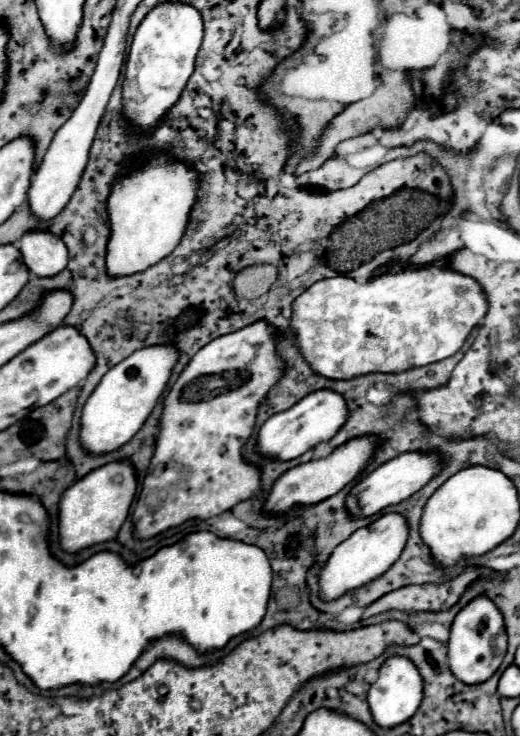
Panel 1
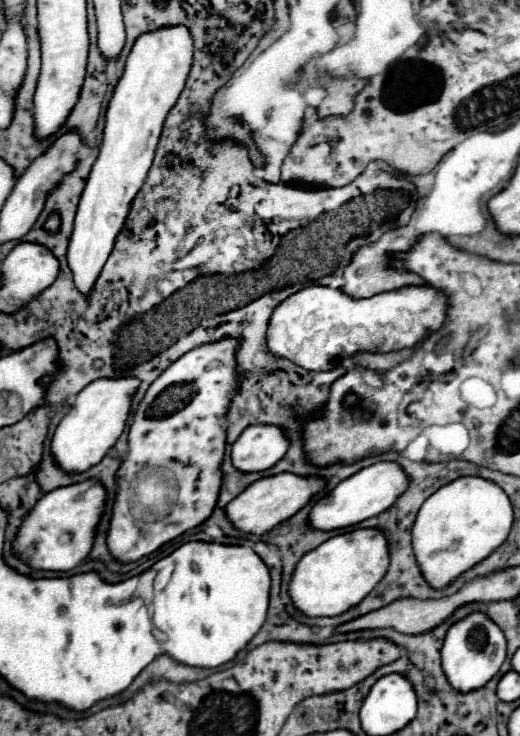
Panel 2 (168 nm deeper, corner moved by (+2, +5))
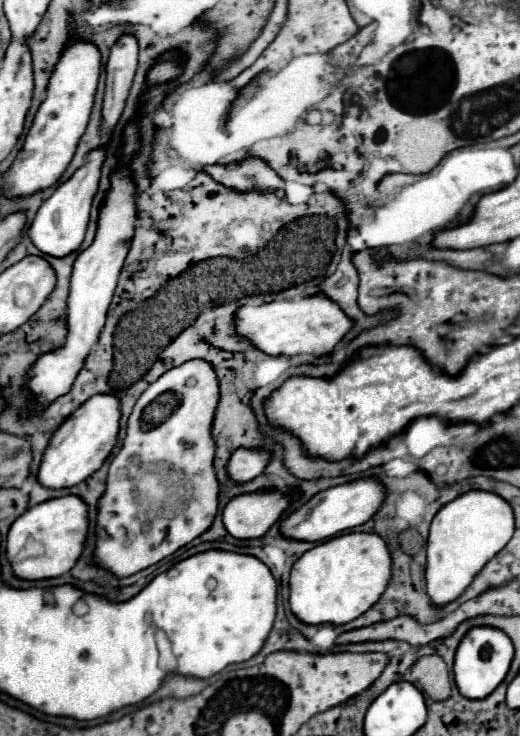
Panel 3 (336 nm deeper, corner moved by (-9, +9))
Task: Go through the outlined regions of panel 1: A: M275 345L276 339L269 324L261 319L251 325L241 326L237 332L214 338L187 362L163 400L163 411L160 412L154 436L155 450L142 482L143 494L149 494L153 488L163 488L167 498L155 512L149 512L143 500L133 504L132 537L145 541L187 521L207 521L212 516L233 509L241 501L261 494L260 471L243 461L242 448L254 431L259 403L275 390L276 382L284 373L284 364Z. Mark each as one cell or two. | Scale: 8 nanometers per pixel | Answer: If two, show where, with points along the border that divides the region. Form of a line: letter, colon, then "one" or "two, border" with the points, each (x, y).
A: one

